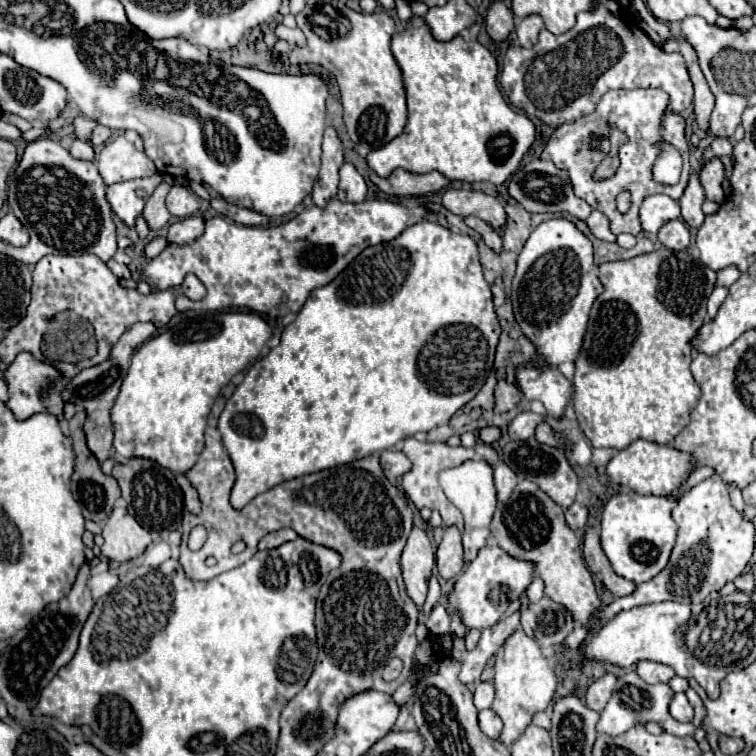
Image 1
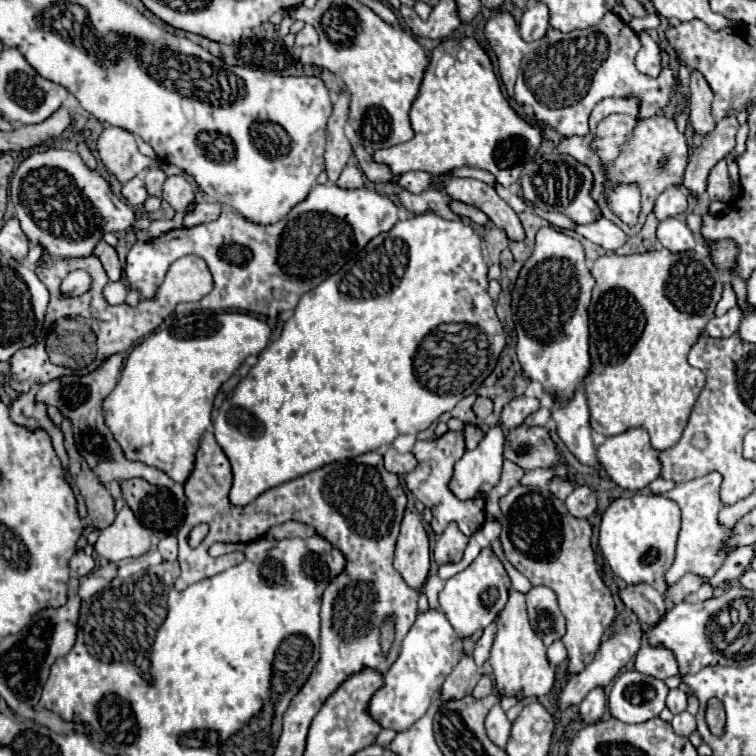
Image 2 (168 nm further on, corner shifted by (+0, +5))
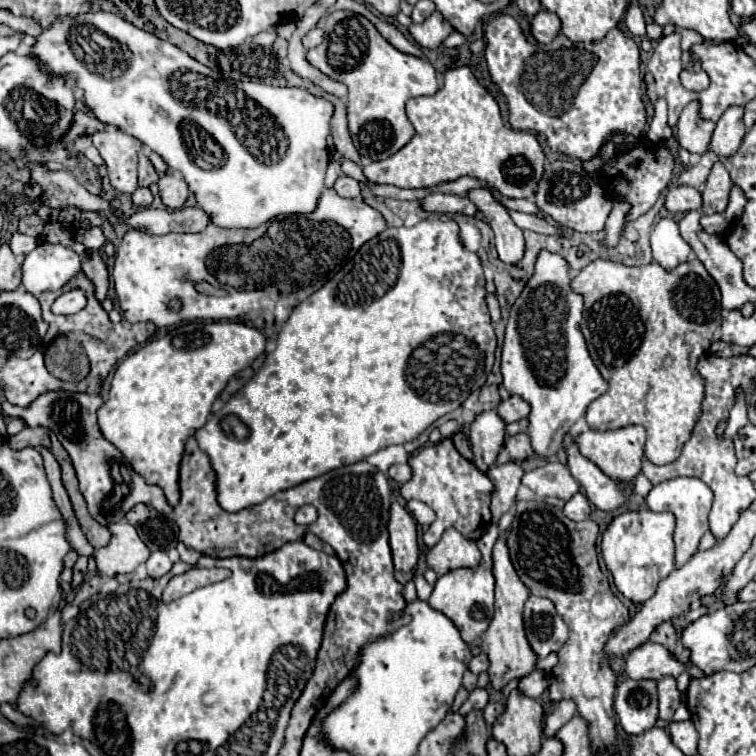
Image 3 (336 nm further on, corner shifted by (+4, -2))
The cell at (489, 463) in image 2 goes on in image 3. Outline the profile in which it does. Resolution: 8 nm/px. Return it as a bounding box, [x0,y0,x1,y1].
[470,410,506,472]

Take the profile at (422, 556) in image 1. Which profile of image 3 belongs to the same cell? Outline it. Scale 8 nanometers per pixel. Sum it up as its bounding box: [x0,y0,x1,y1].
[388,502,418,584]

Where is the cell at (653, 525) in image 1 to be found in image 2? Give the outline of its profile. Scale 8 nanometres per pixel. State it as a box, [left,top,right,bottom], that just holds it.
[598,495,680,585]

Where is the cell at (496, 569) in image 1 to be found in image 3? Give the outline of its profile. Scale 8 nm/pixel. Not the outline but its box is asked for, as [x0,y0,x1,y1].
[428,566,494,644]

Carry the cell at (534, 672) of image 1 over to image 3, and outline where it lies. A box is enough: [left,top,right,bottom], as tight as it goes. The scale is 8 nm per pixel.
[480,532,536,690]

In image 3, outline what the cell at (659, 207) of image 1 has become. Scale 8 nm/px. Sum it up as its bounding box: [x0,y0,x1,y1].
[666,186,702,212]

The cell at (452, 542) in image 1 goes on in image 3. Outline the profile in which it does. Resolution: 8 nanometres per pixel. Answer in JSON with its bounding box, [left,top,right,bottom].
[426,528,482,576]

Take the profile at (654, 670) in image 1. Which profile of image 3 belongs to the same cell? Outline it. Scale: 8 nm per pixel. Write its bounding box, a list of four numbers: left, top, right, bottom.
[626,640,705,680]

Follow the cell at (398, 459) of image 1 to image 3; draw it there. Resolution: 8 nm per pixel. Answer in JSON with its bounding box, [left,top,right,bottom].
[388,464,412,484]

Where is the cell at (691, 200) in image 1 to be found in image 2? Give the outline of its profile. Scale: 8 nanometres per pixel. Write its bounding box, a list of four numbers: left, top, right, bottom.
[684,117,738,199]

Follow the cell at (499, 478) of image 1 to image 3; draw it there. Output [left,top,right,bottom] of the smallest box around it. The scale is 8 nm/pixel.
[488,462,524,524]

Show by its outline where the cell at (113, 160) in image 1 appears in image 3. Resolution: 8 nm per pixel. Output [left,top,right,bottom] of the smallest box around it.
[92,128,138,194]

